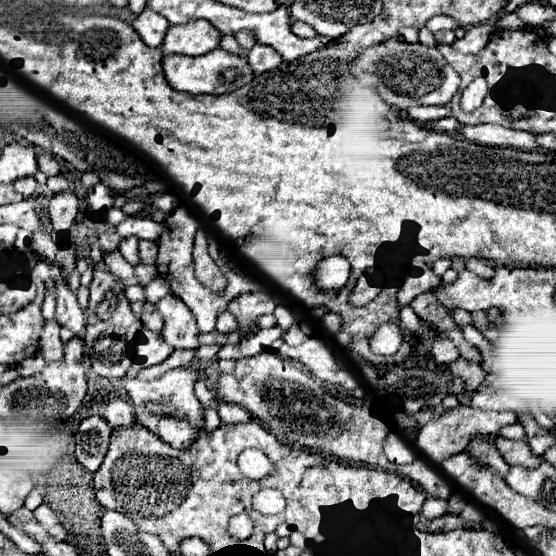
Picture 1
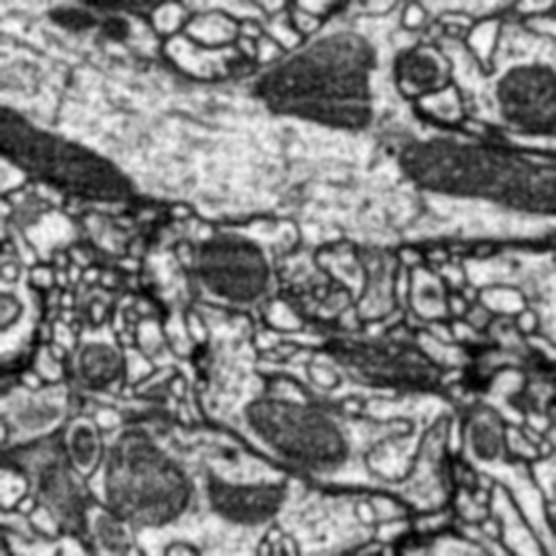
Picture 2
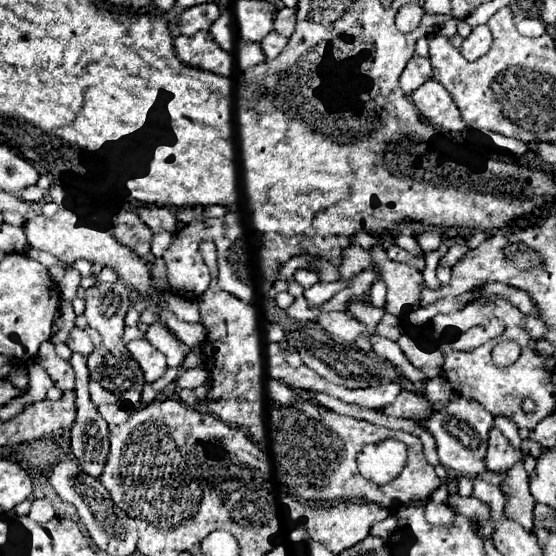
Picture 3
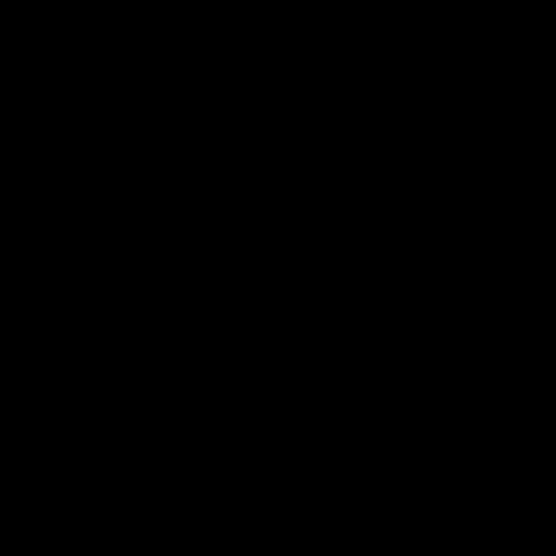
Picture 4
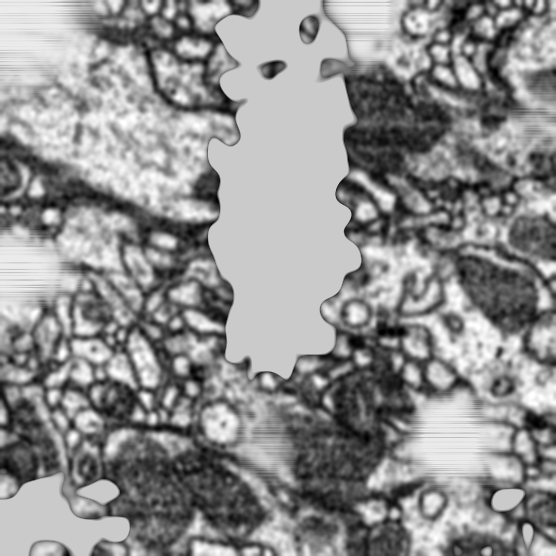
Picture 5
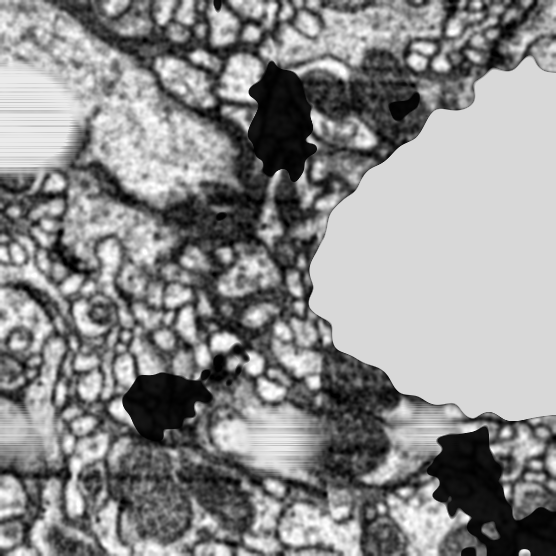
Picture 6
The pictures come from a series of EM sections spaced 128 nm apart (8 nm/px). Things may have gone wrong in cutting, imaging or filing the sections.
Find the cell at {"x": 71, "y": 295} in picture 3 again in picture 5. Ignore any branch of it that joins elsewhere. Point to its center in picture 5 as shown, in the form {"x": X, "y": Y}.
{"x": 47, "y": 333}

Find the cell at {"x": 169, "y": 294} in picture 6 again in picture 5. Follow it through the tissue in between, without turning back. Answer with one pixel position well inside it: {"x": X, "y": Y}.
{"x": 188, "y": 294}

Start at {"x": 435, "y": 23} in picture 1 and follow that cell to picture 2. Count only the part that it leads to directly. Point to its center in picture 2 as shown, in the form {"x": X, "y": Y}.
{"x": 460, "y": 20}

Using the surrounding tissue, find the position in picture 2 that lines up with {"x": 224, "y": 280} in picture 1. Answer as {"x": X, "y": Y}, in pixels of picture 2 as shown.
{"x": 205, "y": 301}

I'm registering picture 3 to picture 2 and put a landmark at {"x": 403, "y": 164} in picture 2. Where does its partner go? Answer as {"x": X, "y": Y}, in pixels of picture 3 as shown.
{"x": 385, "y": 166}

